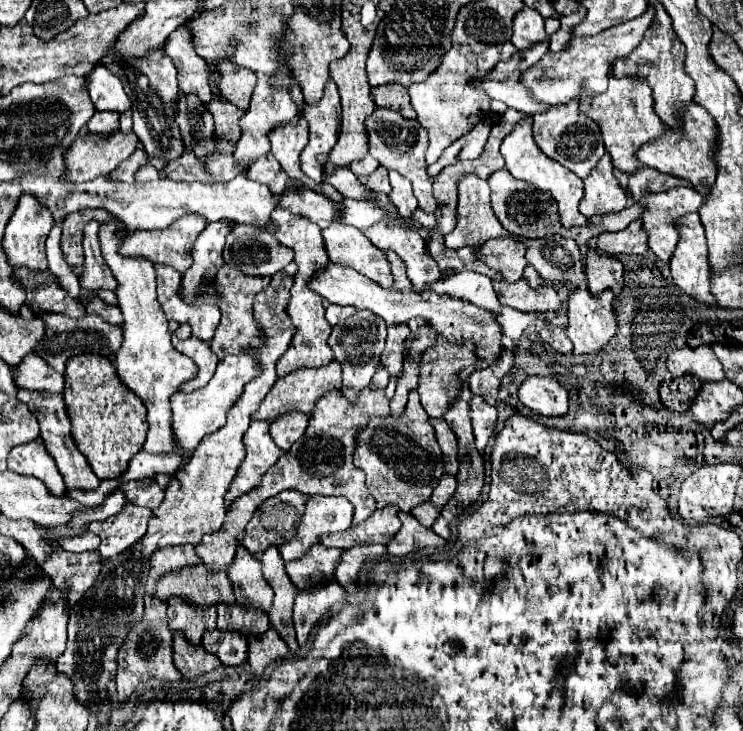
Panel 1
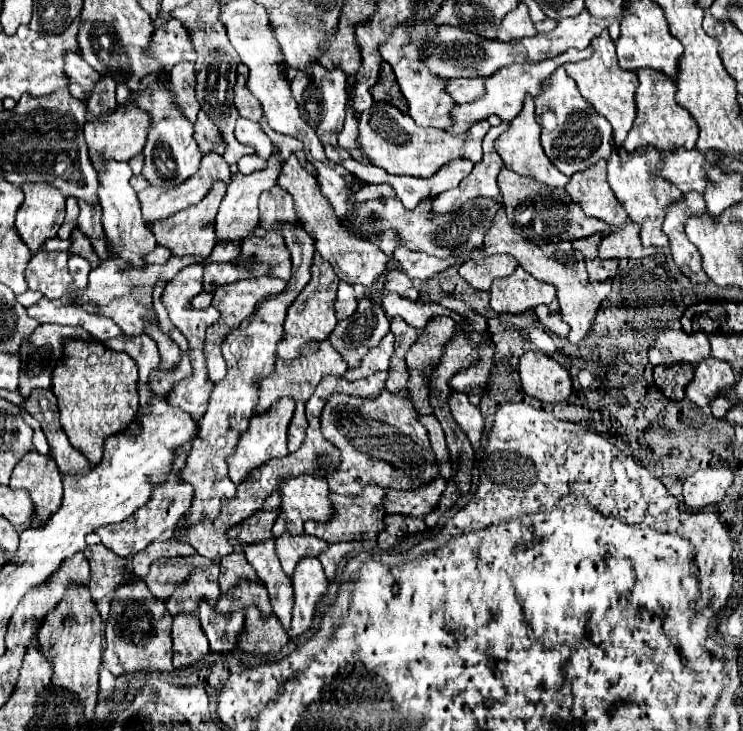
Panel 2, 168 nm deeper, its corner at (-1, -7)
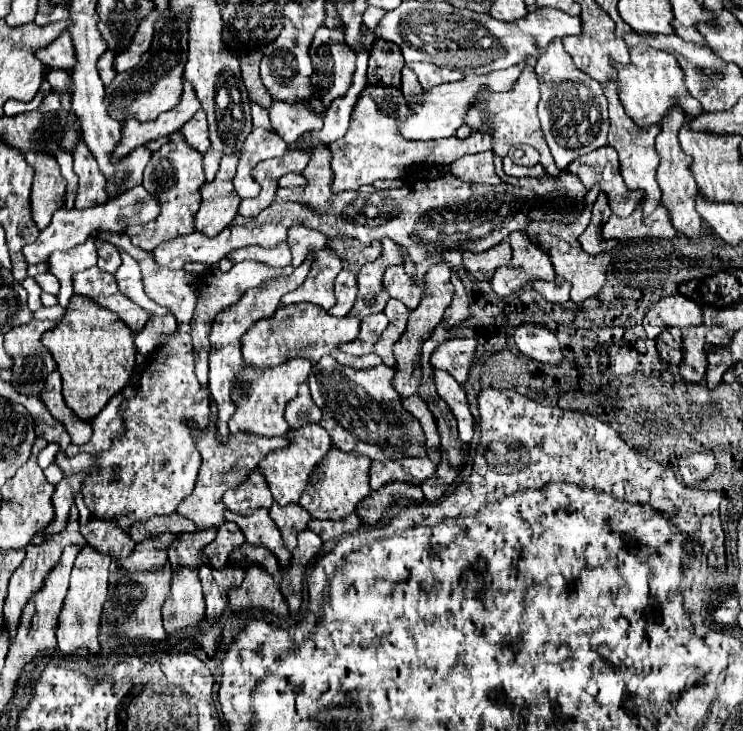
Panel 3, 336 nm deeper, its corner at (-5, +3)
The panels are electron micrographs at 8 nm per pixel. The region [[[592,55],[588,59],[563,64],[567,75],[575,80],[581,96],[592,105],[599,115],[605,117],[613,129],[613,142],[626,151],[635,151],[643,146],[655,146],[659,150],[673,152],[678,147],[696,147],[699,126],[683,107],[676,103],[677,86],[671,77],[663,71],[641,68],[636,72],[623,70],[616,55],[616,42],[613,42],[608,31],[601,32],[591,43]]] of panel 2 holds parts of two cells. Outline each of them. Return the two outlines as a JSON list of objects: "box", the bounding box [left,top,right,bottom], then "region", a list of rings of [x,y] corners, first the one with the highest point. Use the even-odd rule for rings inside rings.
[{"box":[563,31,639,146],"region":[[[608,31],[601,32],[591,43],[592,55],[588,59],[563,64],[567,75],[575,80],[581,96],[592,105],[599,115],[605,117],[613,129],[613,142],[622,146],[629,133],[635,116],[635,91],[639,86],[636,72],[623,70],[616,55],[616,42],[613,42]]]},{"box":[622,68,699,152],"region":[[[648,68],[636,70],[636,74],[639,80],[635,91],[636,116],[622,147],[630,152],[643,146],[655,146],[667,152],[673,152],[678,147],[696,147],[699,126],[691,114],[676,103],[677,86],[674,80],[663,71]]]}]

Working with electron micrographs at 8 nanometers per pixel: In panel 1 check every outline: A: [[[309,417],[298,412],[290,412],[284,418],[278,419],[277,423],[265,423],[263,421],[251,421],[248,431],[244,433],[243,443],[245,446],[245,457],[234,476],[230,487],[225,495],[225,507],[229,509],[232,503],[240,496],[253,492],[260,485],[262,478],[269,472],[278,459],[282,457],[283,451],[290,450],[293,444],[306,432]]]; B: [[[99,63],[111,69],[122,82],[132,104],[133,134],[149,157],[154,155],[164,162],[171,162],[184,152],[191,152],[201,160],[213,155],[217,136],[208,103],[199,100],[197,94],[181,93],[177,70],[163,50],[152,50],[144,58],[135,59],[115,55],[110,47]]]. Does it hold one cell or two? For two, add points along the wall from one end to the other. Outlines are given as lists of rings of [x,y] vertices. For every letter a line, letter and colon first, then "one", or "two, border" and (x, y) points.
A: two, border (270, 423), (268, 427), (270, 438), (282, 451)
B: two, border (181, 93), (173, 103), (174, 112), (172, 118), (179, 130), (184, 151)

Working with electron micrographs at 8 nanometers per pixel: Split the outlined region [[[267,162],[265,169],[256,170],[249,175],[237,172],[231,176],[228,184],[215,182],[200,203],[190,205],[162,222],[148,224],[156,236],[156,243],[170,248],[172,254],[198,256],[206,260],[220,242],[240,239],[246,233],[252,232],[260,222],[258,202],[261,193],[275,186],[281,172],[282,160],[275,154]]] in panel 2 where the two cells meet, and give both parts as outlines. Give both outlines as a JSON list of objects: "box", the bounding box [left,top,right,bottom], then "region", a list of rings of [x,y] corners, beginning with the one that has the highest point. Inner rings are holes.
[{"box":[215,154,282,242],"region":[[[275,154],[271,155],[267,162],[265,169],[256,170],[249,175],[242,175],[237,172],[236,175],[231,176],[231,182],[228,183],[226,195],[222,199],[216,216],[215,230],[220,242],[240,239],[246,233],[252,232],[255,225],[260,222],[259,198],[263,191],[275,186],[282,167],[282,160],[276,157]]]},{"box":[148,181,228,260],"region":[[[221,181],[215,182],[200,203],[190,205],[187,209],[178,211],[162,222],[148,224],[156,236],[156,243],[170,248],[172,254],[178,256],[198,256],[205,260],[208,259],[216,245],[220,243],[217,238],[215,223],[220,204],[226,195],[227,186],[228,184]]]}]

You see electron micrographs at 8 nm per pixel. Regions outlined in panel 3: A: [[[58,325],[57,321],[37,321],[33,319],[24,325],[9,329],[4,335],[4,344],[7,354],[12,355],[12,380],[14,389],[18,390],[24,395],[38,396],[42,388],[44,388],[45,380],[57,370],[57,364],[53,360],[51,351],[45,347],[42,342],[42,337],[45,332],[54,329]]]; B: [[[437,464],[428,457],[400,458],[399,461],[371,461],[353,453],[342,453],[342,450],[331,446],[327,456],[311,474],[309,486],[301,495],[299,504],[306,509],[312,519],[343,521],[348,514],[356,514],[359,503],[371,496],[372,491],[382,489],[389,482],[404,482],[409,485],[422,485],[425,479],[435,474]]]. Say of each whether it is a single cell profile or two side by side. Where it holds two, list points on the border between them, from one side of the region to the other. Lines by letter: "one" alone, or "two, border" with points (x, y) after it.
A: one
B: two, border (371, 461), (368, 478), (372, 490)

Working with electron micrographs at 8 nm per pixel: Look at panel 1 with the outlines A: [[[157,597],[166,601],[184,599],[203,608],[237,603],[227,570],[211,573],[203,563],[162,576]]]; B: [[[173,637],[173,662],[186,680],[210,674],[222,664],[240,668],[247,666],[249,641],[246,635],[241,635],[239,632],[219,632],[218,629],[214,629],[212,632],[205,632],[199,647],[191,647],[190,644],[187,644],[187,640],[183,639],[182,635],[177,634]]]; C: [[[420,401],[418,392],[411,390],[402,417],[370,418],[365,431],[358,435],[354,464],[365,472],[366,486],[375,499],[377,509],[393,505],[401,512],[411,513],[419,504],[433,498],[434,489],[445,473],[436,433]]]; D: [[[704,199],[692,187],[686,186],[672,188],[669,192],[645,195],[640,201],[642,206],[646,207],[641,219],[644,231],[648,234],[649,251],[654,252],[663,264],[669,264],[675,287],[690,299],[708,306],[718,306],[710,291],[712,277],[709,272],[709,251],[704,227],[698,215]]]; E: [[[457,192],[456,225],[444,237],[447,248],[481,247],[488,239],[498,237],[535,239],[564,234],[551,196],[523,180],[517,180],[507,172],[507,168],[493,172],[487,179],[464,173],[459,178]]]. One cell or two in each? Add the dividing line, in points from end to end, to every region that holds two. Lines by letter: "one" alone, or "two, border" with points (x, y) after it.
A: one
B: two, border (201, 644), (201, 647), (206, 652), (215, 655), (222, 663)
C: one
D: two, border (697, 212), (694, 211), (683, 215), (675, 223), (679, 236), (669, 263)
E: two, border (487, 179), (490, 190), (490, 207), (499, 224), (511, 236)

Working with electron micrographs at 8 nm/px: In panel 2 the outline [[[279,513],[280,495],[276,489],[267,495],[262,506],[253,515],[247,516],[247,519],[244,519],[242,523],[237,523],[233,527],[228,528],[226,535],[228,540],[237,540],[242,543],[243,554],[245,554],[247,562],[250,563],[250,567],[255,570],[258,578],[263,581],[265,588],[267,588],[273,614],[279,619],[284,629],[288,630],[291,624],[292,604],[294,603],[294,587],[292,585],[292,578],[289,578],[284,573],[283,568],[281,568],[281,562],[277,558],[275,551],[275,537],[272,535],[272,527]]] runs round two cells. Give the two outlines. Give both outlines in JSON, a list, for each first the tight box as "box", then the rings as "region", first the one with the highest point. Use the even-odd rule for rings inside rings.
[{"box":[226,490,280,543],"region":[[[278,490],[272,491],[264,499],[260,508],[247,516],[242,523],[237,523],[228,528],[226,535],[228,540],[237,540],[240,543],[261,543],[267,539],[275,538],[272,535],[272,527],[276,516],[280,513],[280,495]]]},{"box":[242,538,294,629],"region":[[[274,538],[261,543],[242,544],[243,554],[267,588],[273,614],[279,619],[284,629],[291,624],[291,610],[294,603],[292,578],[284,573],[277,558]]]}]

